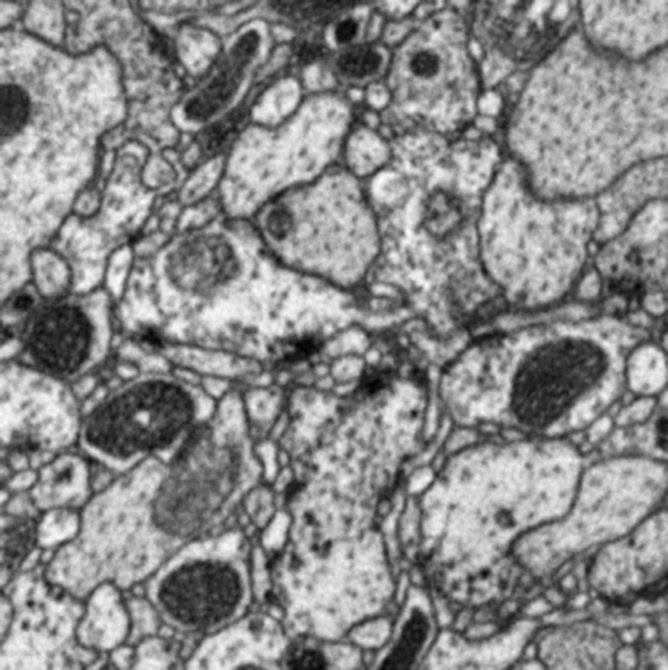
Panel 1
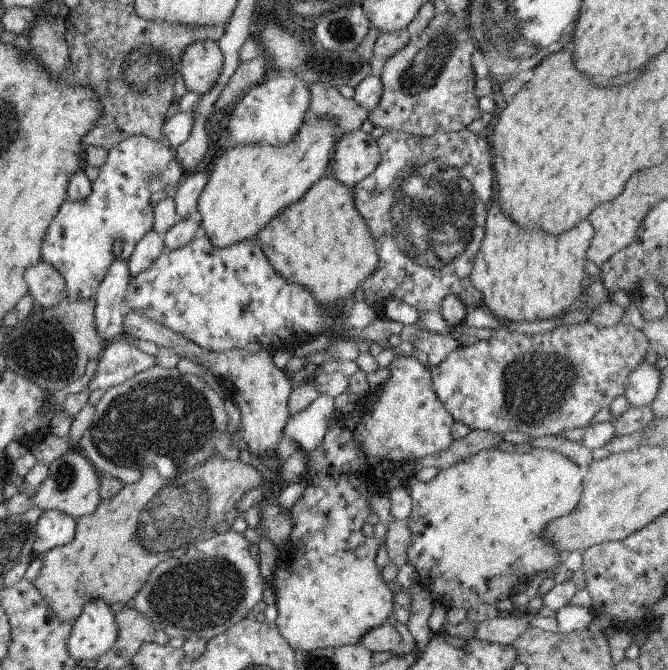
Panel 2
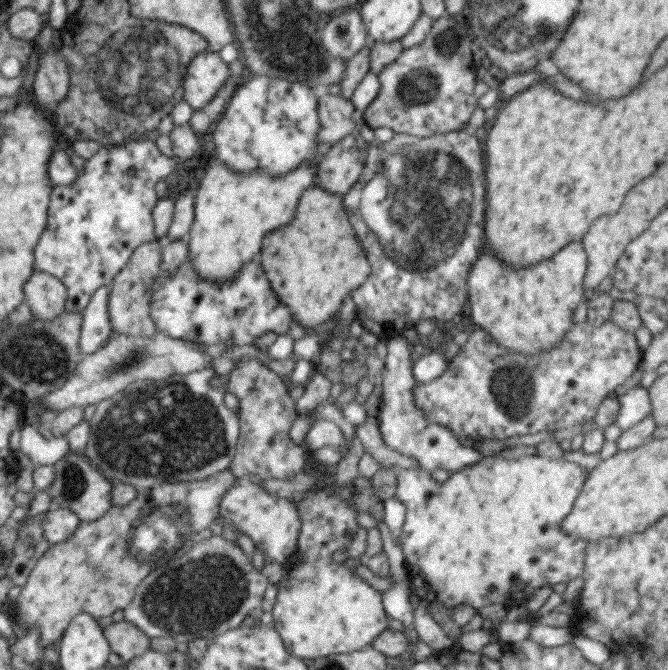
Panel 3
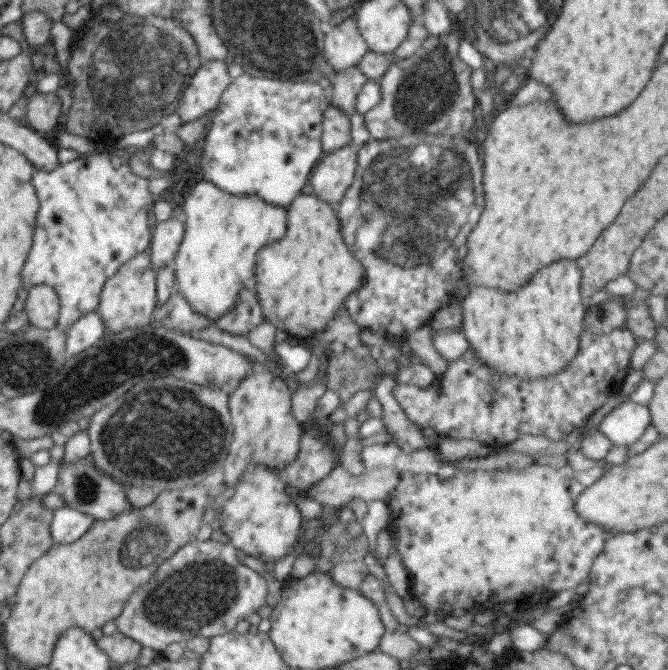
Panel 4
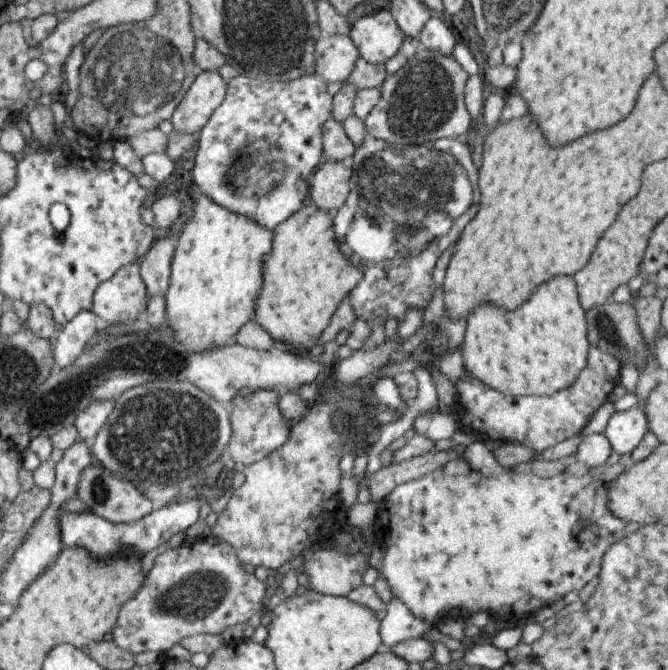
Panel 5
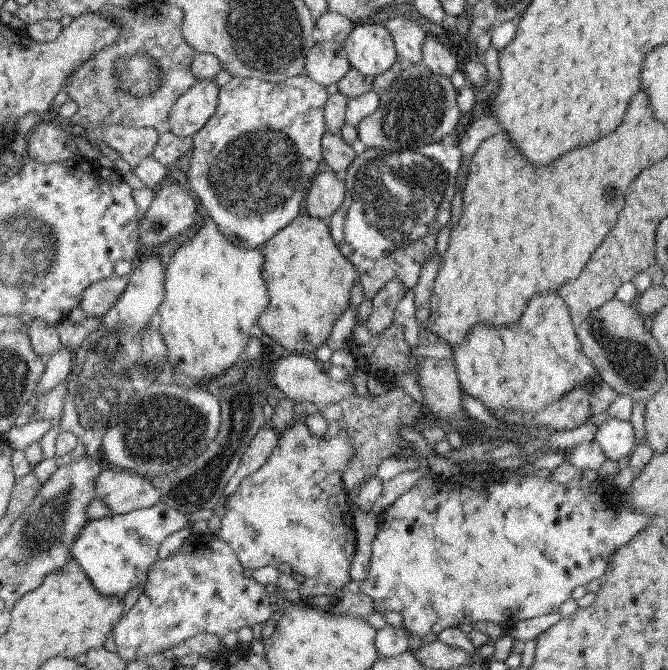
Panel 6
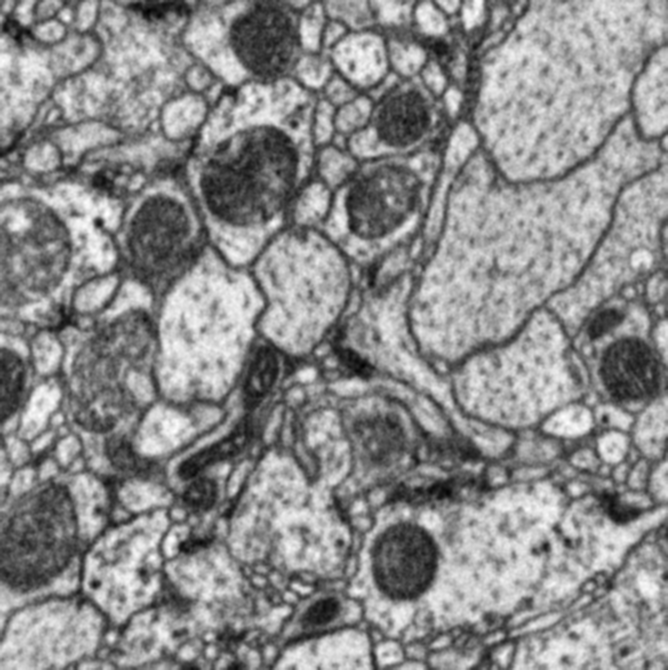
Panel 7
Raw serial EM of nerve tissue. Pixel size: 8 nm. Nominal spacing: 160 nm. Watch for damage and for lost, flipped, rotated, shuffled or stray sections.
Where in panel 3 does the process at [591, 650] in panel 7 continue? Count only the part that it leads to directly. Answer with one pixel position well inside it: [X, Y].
[637, 589]

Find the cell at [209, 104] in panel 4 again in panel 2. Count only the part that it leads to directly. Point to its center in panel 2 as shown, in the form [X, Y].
[202, 65]

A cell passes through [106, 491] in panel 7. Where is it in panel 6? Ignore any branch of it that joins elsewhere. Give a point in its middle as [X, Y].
[40, 544]

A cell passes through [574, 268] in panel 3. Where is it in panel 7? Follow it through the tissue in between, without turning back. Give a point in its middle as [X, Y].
[516, 386]

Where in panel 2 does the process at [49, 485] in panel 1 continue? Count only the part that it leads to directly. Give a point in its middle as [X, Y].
[73, 485]

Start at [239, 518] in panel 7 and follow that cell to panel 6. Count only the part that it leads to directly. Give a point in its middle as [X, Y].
[294, 511]

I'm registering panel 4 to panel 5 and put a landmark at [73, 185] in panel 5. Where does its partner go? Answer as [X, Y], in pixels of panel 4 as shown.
[73, 185]

